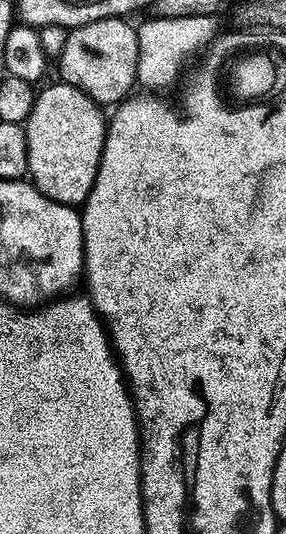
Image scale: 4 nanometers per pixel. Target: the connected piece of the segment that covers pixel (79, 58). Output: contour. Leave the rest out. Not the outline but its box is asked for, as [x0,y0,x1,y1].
[59,17,141,105]

